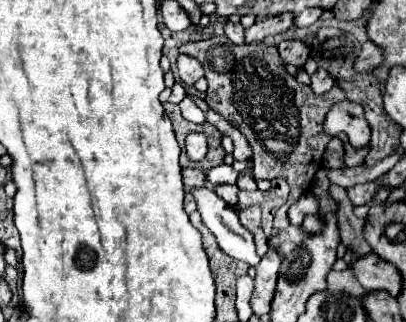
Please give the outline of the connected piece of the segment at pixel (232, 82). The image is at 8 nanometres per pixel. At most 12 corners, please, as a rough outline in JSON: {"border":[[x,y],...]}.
{"border":[[189,41],[207,105],[253,149],[253,177],[311,189],[345,93],[315,95],[267,43]]}

